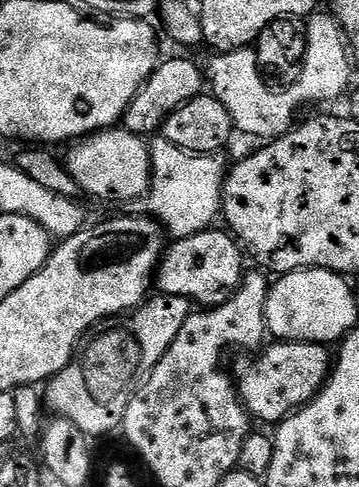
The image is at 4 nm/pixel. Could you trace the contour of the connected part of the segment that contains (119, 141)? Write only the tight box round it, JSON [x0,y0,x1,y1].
[63,127,153,203]

